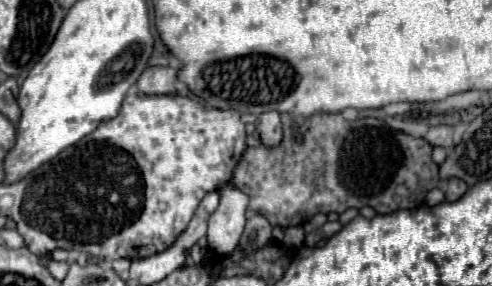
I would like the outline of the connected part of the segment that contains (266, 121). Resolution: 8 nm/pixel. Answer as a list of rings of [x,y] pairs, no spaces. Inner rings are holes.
[[[270,110],[262,112],[256,120],[256,130],[260,132],[260,140],[266,146],[276,146],[282,140],[282,124],[280,124],[280,114]]]

